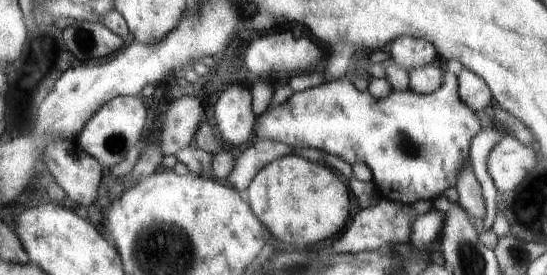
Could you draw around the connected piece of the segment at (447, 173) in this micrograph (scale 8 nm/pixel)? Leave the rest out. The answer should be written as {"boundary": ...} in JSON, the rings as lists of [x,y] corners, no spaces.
{"boundary":[[[444,71],[442,85],[433,93],[425,95],[402,89],[393,90],[385,99],[374,99],[370,93],[358,91],[346,76],[322,83],[310,90],[294,92],[286,103],[276,107],[272,105],[262,116],[257,117],[250,142],[271,140],[292,148],[315,148],[336,156],[351,166],[354,163],[364,163],[371,170],[372,181],[380,190],[383,200],[412,206],[420,201],[434,201],[441,197],[446,189],[457,186],[460,173],[472,169],[468,147],[470,141],[480,132],[480,119],[460,98],[458,77],[454,73]]]}

